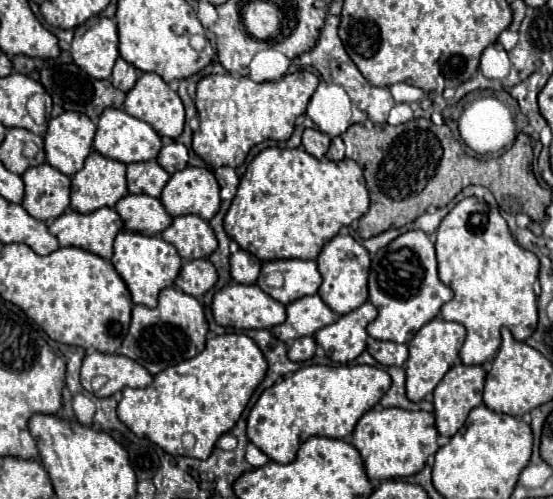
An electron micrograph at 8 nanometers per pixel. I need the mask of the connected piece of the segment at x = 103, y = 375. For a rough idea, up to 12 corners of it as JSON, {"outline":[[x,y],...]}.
{"outline":[[119,353],[83,359],[81,385],[95,397],[149,387],[151,373]]}

